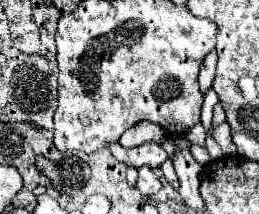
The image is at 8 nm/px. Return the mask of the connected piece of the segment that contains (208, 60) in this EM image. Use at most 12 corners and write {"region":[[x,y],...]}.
{"region":[[210,51],[200,69],[200,89],[212,87],[218,53]]}

